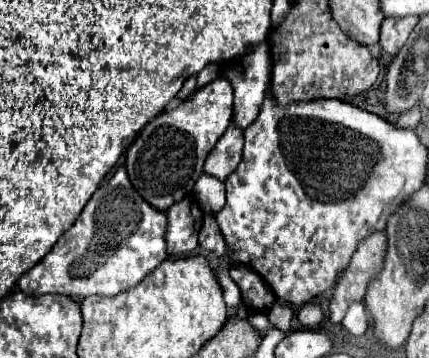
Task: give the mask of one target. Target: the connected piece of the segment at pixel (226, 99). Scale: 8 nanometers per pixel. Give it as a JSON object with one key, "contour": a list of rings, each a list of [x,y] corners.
{"contour":[[[215,78],[201,90],[193,92],[193,96],[179,102],[175,108],[165,110],[149,124],[145,124],[141,134],[127,150],[125,166],[131,184],[151,206],[167,210],[171,204],[189,196],[191,190],[203,212],[217,214],[225,206],[225,184],[215,176],[205,174],[203,164],[209,152],[219,142],[219,138],[225,134],[231,122],[231,112],[233,112],[233,88],[225,78]]]}

